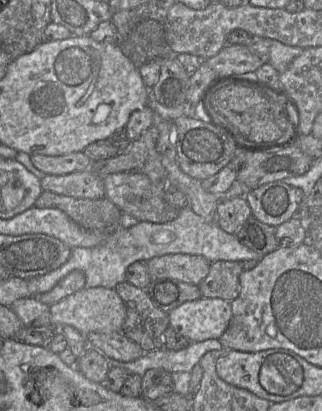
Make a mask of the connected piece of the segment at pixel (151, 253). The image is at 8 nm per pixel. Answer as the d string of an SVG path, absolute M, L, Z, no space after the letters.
M190 206L180 210L178 217L167 223L138 222L129 229L120 229L105 243L95 247L72 248L69 259L60 267L46 274L28 280L31 294L40 295L50 291L63 277L73 270L85 274L85 287L115 288L124 282L127 267L136 261L149 261L154 257L168 254L199 255L211 263L217 261L258 262L265 255L260 255L241 244L235 234L224 232L216 222L205 221L193 212Z

